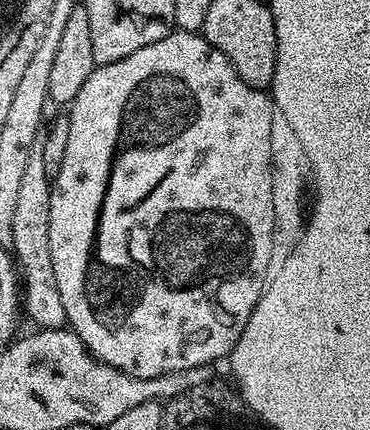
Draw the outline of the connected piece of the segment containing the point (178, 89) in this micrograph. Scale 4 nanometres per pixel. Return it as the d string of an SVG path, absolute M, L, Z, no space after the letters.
M175 30L169 32L160 42L152 42L152 46L144 46L144 50L136 50L136 54L128 54L128 58L120 58L120 62L111 64L100 64L95 67L94 73L80 86L80 94L76 94L74 103L69 105L68 115L70 125L68 126L68 147L64 154L64 162L60 166L60 174L50 186L50 217L48 218L48 243L52 246L52 266L56 270L56 286L60 286L60 299L64 301L66 311L66 323L74 333L82 339L84 346L97 358L108 366L119 368L124 374L132 378L156 378L160 374L172 374L176 371L188 370L192 367L204 367L213 365L213 360L229 357L230 351L236 346L256 302L266 290L268 277L272 272L272 261L274 258L274 216L272 208L272 149L271 149L271 129L272 129L273 102L263 89L248 86L240 74L212 46L207 42L205 36L197 32L184 32Z

